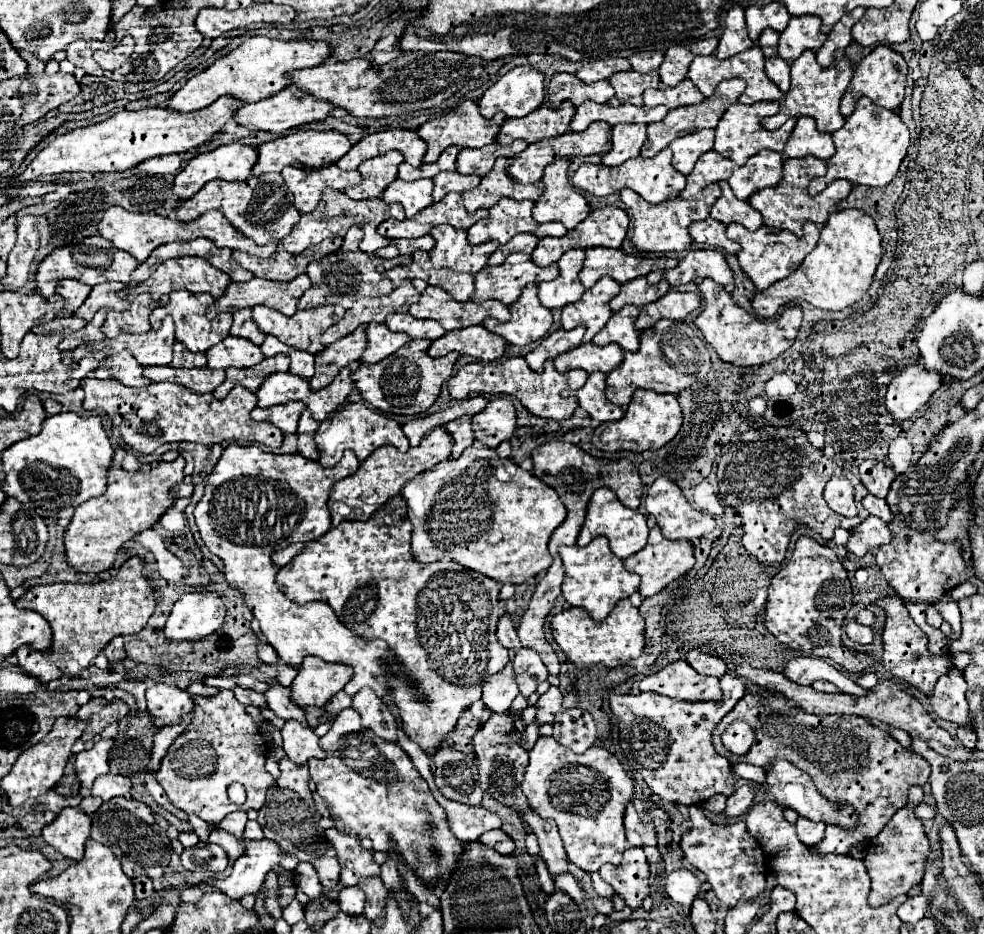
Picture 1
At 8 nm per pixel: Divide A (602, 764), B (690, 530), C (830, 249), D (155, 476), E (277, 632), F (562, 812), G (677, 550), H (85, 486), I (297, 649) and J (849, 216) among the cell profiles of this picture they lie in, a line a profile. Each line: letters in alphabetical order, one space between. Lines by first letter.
A F
B
C J
D
E I
G
H

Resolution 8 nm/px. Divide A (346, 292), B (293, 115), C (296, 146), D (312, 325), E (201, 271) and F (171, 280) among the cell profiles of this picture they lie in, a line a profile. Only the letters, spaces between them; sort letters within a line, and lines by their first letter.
A
B
C
D
E F

